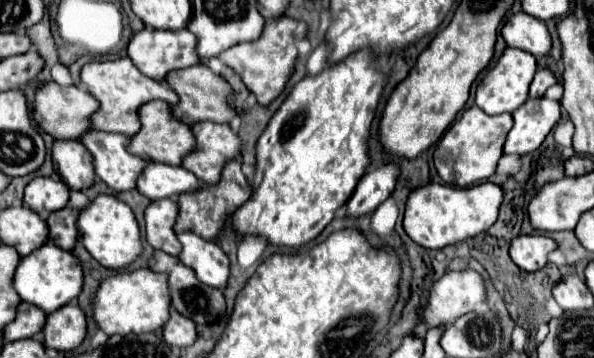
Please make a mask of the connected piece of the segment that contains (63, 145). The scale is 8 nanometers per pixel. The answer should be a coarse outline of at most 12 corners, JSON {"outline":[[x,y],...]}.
{"outline":[[79,140],[53,142],[53,168],[75,190],[93,184],[91,156]]}

